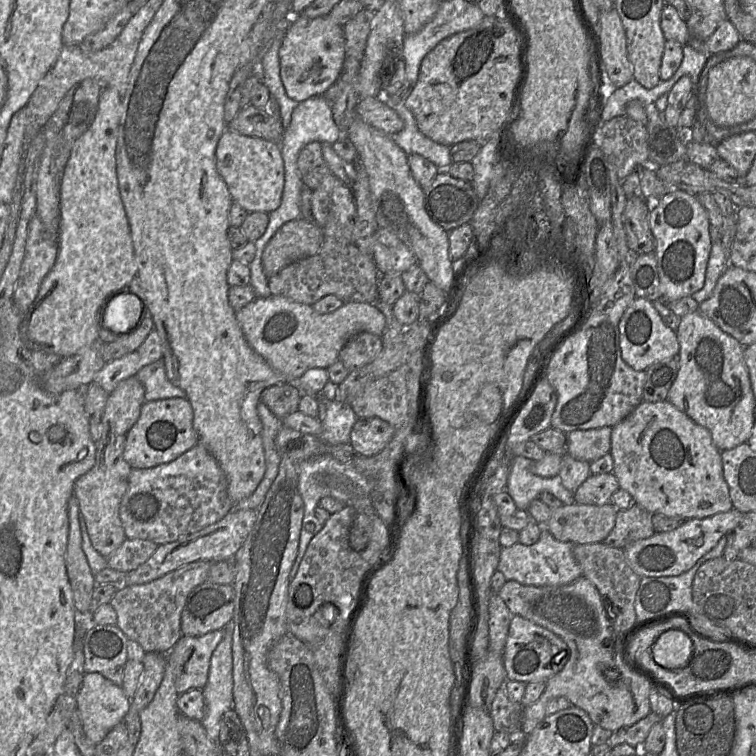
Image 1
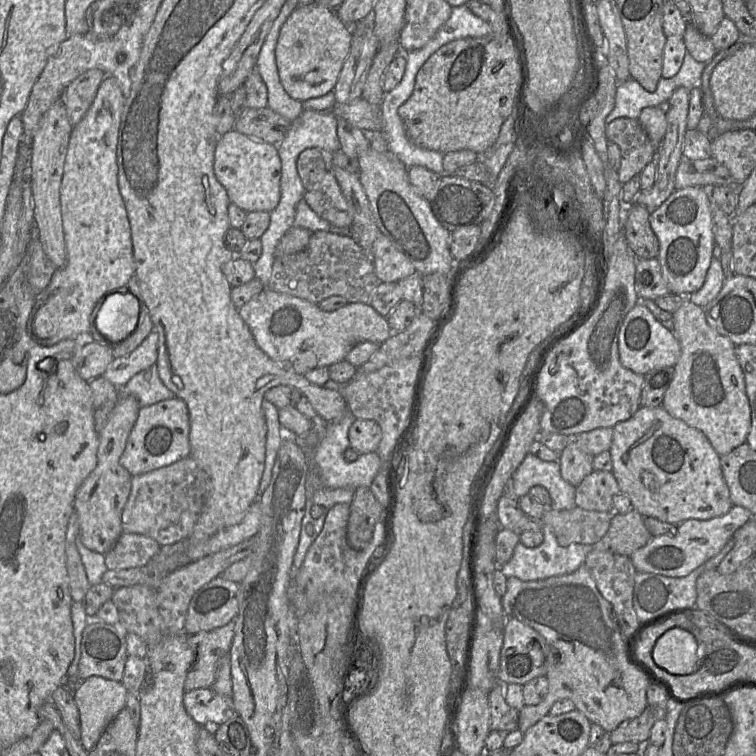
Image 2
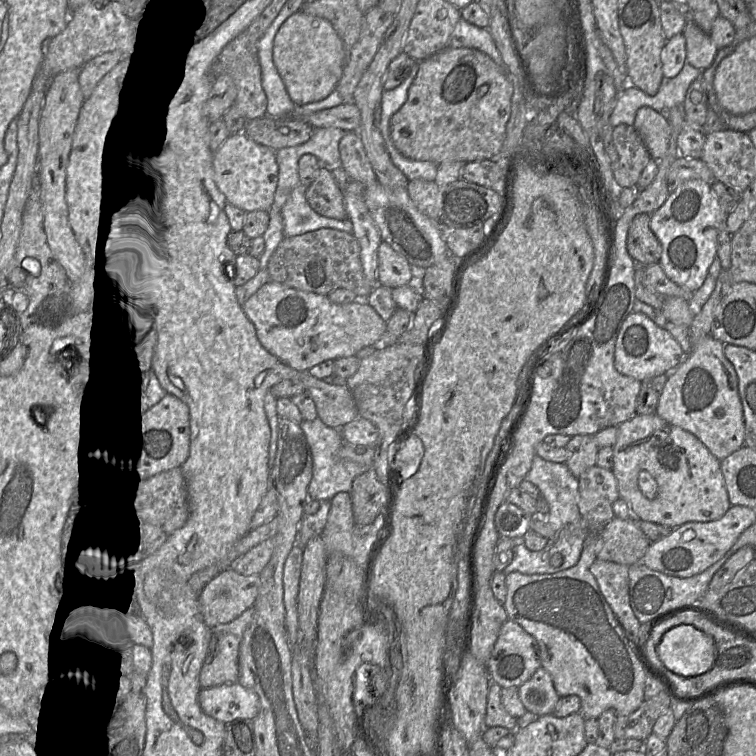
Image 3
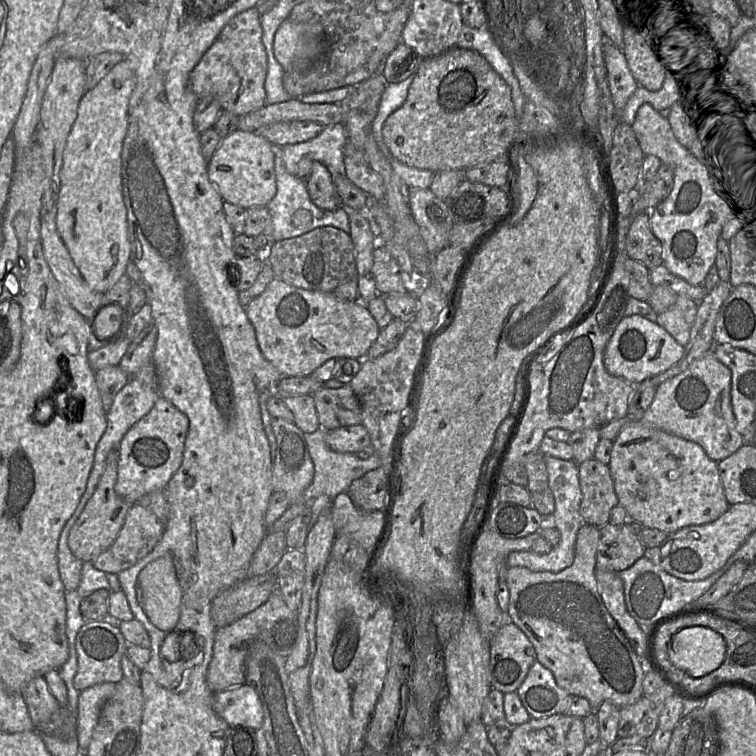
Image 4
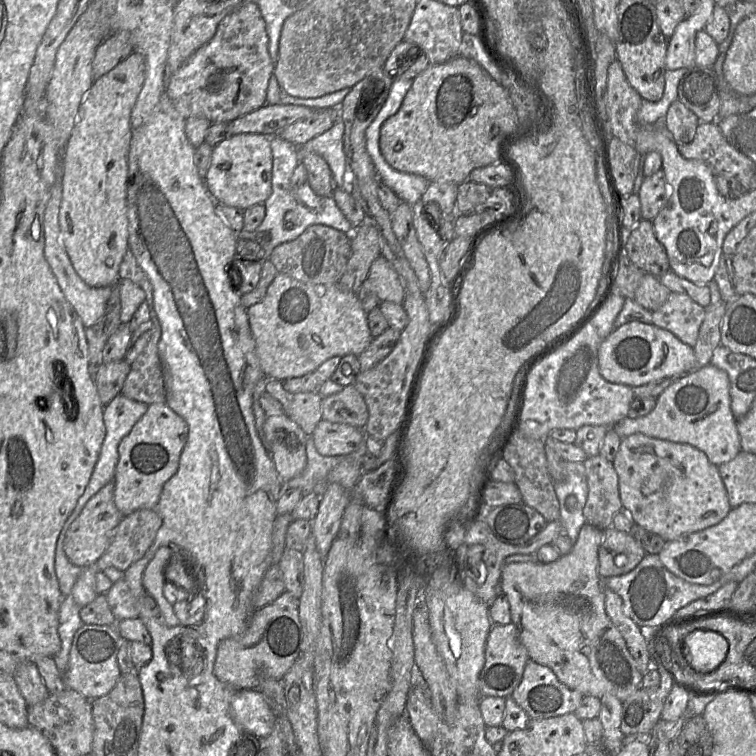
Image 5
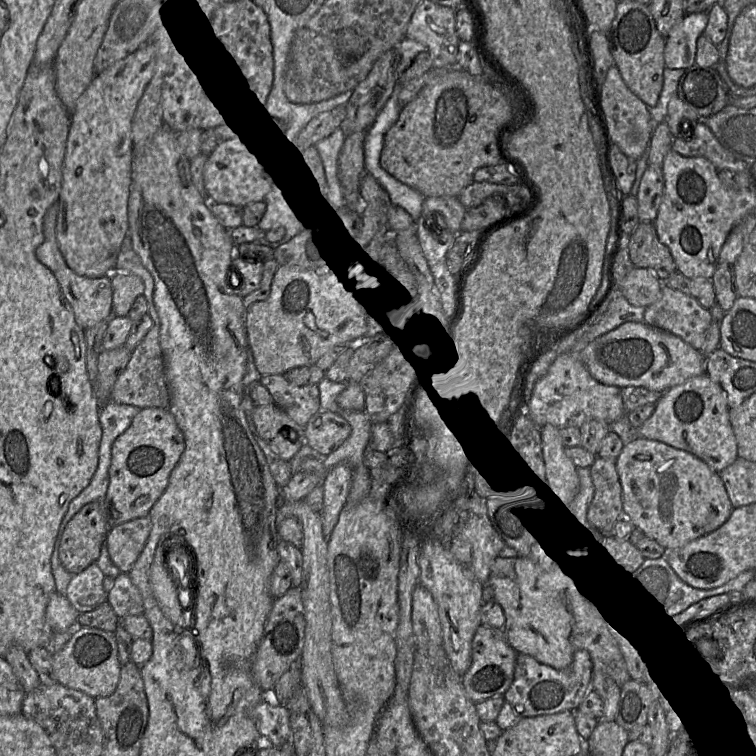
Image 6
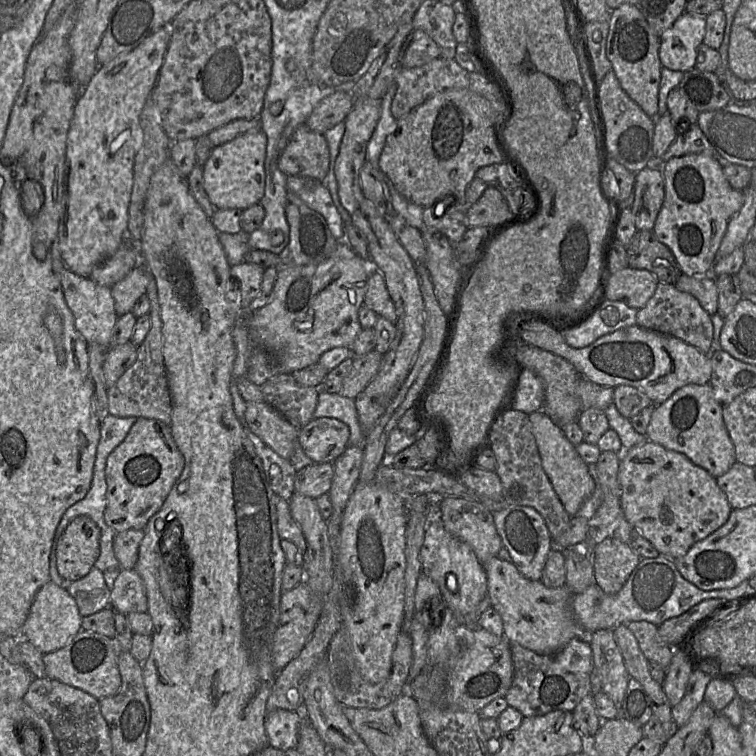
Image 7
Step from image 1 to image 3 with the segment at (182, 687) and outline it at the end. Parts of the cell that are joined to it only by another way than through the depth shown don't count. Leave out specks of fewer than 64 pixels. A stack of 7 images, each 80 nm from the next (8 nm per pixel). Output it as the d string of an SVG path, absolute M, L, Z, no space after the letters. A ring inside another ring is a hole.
M254 606L235 620L211 628L208 652L199 675L201 689L238 682L239 646L253 614Z

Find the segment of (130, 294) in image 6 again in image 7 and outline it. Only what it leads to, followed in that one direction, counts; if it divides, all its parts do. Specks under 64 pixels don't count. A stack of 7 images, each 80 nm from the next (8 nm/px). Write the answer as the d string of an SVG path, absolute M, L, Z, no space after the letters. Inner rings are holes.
M135 267L111 287L115 311L118 316L132 311L139 297L146 293L147 285L147 269Z

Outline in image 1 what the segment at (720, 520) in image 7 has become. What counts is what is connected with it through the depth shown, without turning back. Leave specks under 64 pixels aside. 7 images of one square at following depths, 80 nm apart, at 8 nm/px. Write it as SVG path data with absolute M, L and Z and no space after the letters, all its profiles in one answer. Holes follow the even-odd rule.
M667 400L656 403L642 401L630 415L612 427L610 454L613 458L612 473L620 487L612 495L611 503L618 510L628 509L636 503L652 515L690 520L733 509L723 475L721 451L714 445L710 431L696 424Z

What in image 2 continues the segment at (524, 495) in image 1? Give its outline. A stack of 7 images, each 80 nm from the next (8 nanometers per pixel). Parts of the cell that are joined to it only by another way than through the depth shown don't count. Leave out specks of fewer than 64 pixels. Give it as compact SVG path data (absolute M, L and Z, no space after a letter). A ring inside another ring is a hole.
M528 453L508 481L504 493L514 494L518 499L528 494L533 486L542 486L549 492L551 504L548 508L550 509L571 510L577 507L576 487L562 478L559 462L543 461Z

